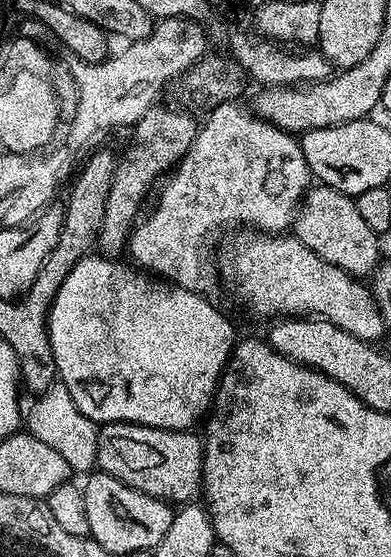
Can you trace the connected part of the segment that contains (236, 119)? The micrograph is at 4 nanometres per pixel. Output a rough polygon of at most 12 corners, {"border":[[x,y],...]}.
{"border":[[212,109],[130,233],[138,269],[201,292],[224,228],[292,229],[300,139]]}

